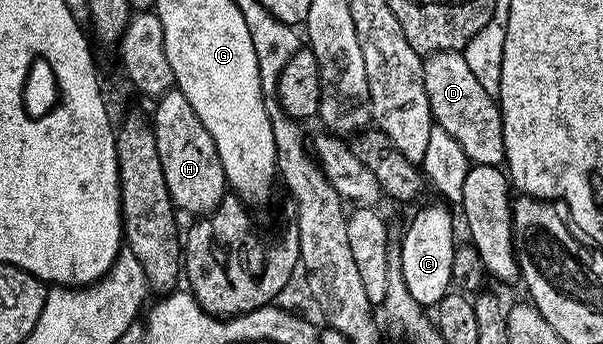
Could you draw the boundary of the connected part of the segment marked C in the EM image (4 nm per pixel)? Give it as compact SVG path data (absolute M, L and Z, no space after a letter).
M444 203L429 204L421 208L413 216L413 221L405 228L405 237L399 241L401 250L401 273L403 282L407 282L407 290L415 302L423 306L436 306L441 299L451 290L453 279L451 278L451 258L455 258L455 250L458 241L453 240L453 216L448 212Z

